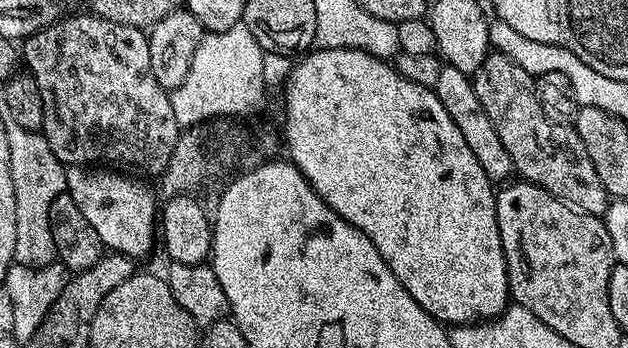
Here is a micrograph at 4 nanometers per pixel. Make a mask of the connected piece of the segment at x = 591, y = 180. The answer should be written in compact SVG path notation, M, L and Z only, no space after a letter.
M489 53L471 80L478 101L482 101L482 109L486 109L486 117L494 124L494 133L498 133L498 141L502 141L506 153L510 153L515 174L521 180L546 189L577 211L603 216L610 196L599 180L594 162L590 161L575 126L552 123L540 112L534 77L526 73L522 65L510 61L510 57Z

